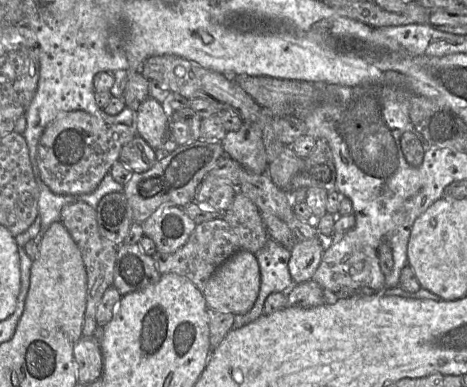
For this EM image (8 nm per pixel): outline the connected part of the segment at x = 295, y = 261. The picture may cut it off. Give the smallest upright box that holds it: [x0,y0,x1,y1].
[289,238,331,283]

